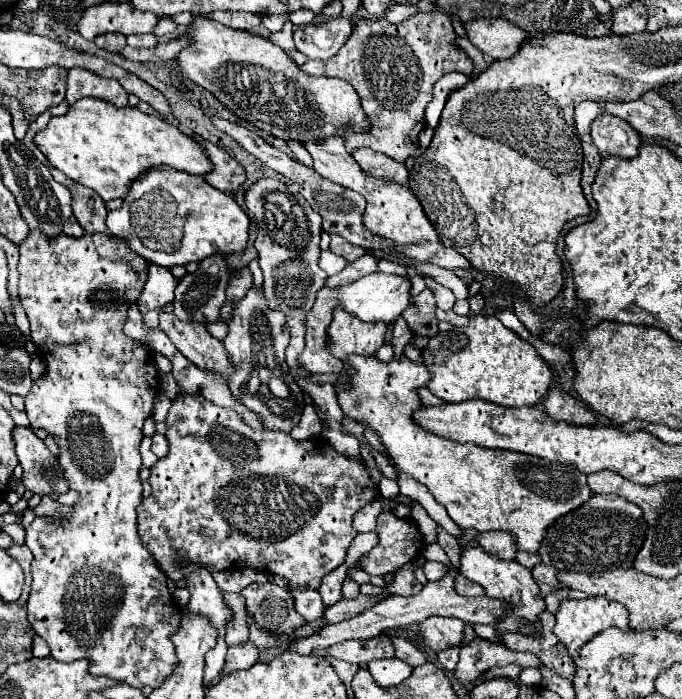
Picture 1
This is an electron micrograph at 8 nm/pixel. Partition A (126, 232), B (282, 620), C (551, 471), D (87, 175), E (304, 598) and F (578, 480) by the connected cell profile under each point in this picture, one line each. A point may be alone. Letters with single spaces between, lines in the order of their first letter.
A
B
C F
D
E

